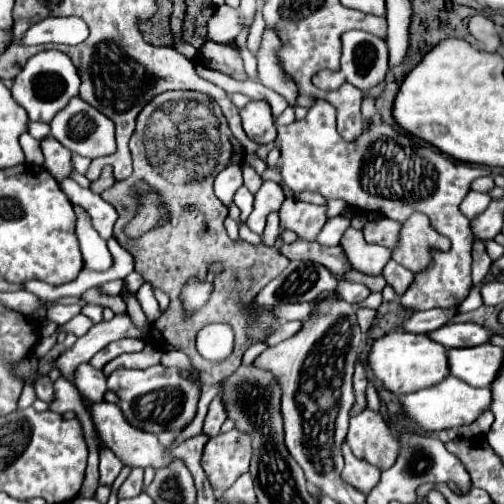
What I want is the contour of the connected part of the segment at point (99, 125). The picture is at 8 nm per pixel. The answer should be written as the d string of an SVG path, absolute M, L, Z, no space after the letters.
M79 96L69 104L69 108L63 108L51 122L51 134L73 154L87 156L87 158L101 158L111 156L117 152L115 146L115 124L105 114L95 110L93 106L85 104Z

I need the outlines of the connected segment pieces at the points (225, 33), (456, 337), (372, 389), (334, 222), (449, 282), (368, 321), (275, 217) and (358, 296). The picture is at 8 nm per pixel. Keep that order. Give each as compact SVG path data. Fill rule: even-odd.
M227 5L218 6L207 24L208 41L227 43L234 41L245 27L245 20L239 16L239 8L233 9Z
M449 322L429 332L429 338L437 340L447 348L469 348L469 346L479 346L489 342L493 334L495 334L493 330L479 326L475 322Z
M369 382L369 384L367 384L365 398L367 398L367 408L379 410L379 396L377 396L377 386L375 386L375 382Z
M335 216L325 224L325 230L321 230L321 236L317 236L319 244L327 244L327 246L335 246L341 240L341 232L345 232L349 228L349 220L351 218L343 218L343 216Z
M321 102L309 108L309 114L301 122L293 122L289 126L279 126L279 150L281 150L281 180L283 186L287 186L295 196L301 192L319 192L321 196L329 198L343 198L351 206L355 206L361 212L381 212L383 216L391 220L405 222L413 212L423 212L429 216L431 226L445 238L451 240L451 250L449 252L433 252L433 264L421 272L415 274L415 282L411 288L405 292L401 298L401 304L405 308L411 308L415 312L419 310L429 310L429 308L449 308L461 302L471 288L471 232L469 232L469 220L467 216L459 210L459 204L471 190L471 182L479 178L479 174L487 174L485 168L473 166L473 164L455 164L453 158L437 150L435 146L427 144L421 138L411 136L397 124L387 124L387 122L371 122L363 134L347 142L339 136L337 126L335 126L335 114L333 106Z
M359 308L357 310L357 320L359 320L359 326L363 332L367 332L371 328L375 314L377 314L377 310L371 310L371 308Z
M271 212L267 216L267 226L265 226L263 232L263 242L269 247L274 247L277 244L277 238L279 238L279 212Z
M341 282L337 290L343 296L343 300L347 300L351 304L363 302L371 294L371 290L365 284L357 284L357 282Z

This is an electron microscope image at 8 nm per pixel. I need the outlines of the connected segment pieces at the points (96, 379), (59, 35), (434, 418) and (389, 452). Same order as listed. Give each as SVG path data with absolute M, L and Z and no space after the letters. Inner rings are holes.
M83 362L83 364L77 366L75 376L73 376L73 384L89 400L103 400L103 394L107 392L103 372L93 368L89 362Z
M45 18L37 22L27 34L23 44L45 44L45 42L61 42L61 44L79 44L87 38L89 30L81 18Z
M449 376L439 386L401 396L405 418L411 420L413 424L417 424L417 428L423 432L439 432L445 428L459 428L459 426L471 424L485 410L491 408L491 402L493 402L491 388L475 388L475 386L469 386L467 382L455 378L455 376Z
M363 410L351 418L347 442L357 458L367 460L381 470L393 466L399 448L397 438L383 424L381 414L371 410Z

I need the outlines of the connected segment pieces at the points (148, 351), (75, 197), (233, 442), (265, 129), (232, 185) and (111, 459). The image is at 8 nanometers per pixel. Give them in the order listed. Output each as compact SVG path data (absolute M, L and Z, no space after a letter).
M147 346L137 354L121 354L121 356L113 358L111 362L107 362L103 366L103 372L105 372L105 376L109 376L117 368L141 368L141 370L145 370L145 368L159 364L159 362L161 362L161 350Z
M71 178L61 182L61 190L73 200L73 204L79 204L79 206L83 206L87 210L87 214L91 216L92 226L99 232L101 238L109 240L113 236L113 224L119 218L113 204L109 204L101 196L93 194L89 188L81 188Z
M241 430L217 434L205 446L205 474L217 494L231 488L231 484L245 472L249 472L249 460L253 456L251 436Z
M249 102L241 110L243 128L247 136L257 144L269 144L277 136L277 128L273 124L271 108L267 102Z
M231 164L222 170L214 180L214 193L225 206L233 200L237 188L243 186L241 165Z
M101 448L99 450L99 472L101 472L101 484L111 484L119 472L121 472L123 464L117 460L117 456L113 456L113 452L109 448Z

